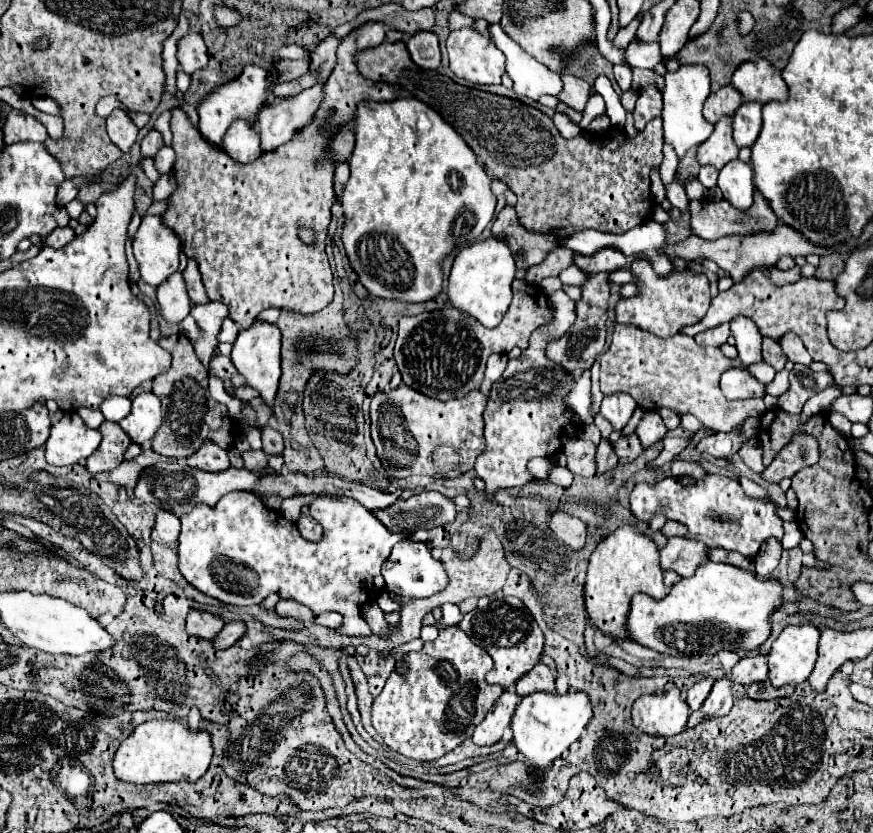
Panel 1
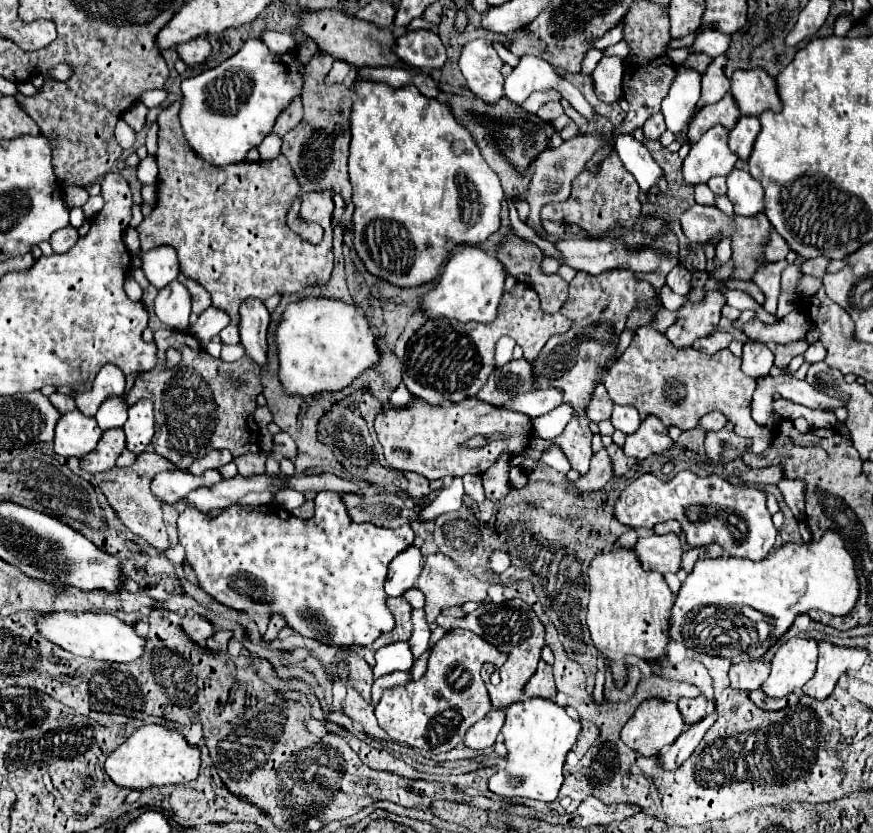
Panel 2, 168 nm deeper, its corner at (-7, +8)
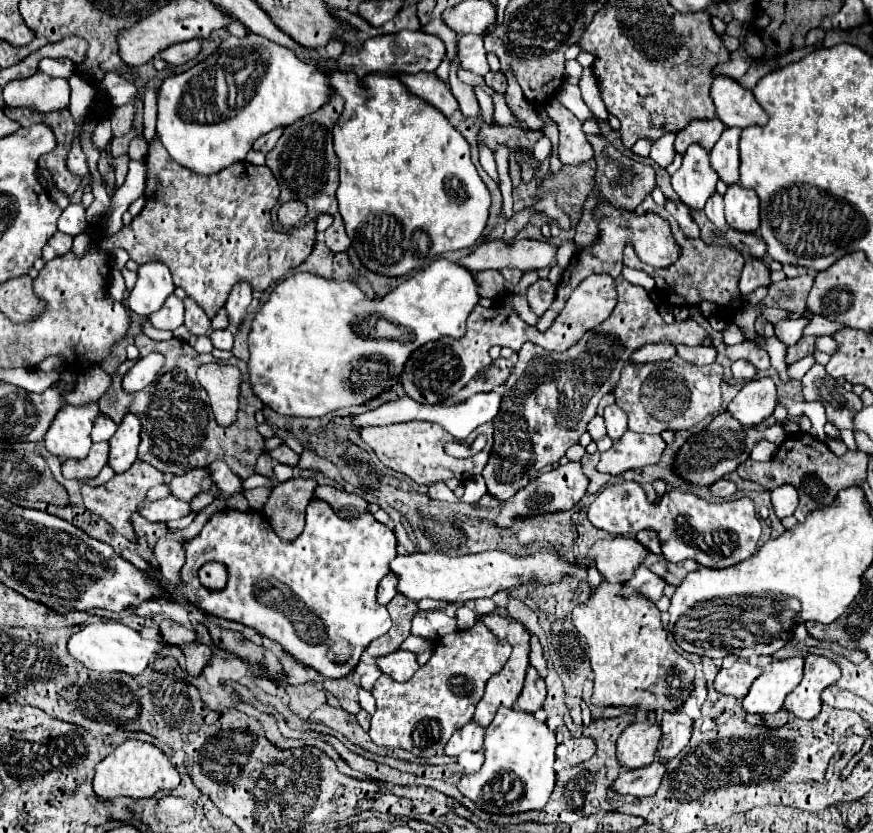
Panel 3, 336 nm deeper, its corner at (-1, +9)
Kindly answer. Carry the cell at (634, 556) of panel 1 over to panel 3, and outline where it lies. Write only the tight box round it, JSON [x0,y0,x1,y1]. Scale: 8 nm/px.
[573,580,695,712]

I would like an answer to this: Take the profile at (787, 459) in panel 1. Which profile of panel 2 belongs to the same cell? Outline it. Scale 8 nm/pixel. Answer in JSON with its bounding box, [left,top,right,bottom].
[741,467,783,483]

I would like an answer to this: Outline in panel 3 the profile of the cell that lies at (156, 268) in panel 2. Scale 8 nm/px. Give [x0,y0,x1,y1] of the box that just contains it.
[127,262,173,316]

